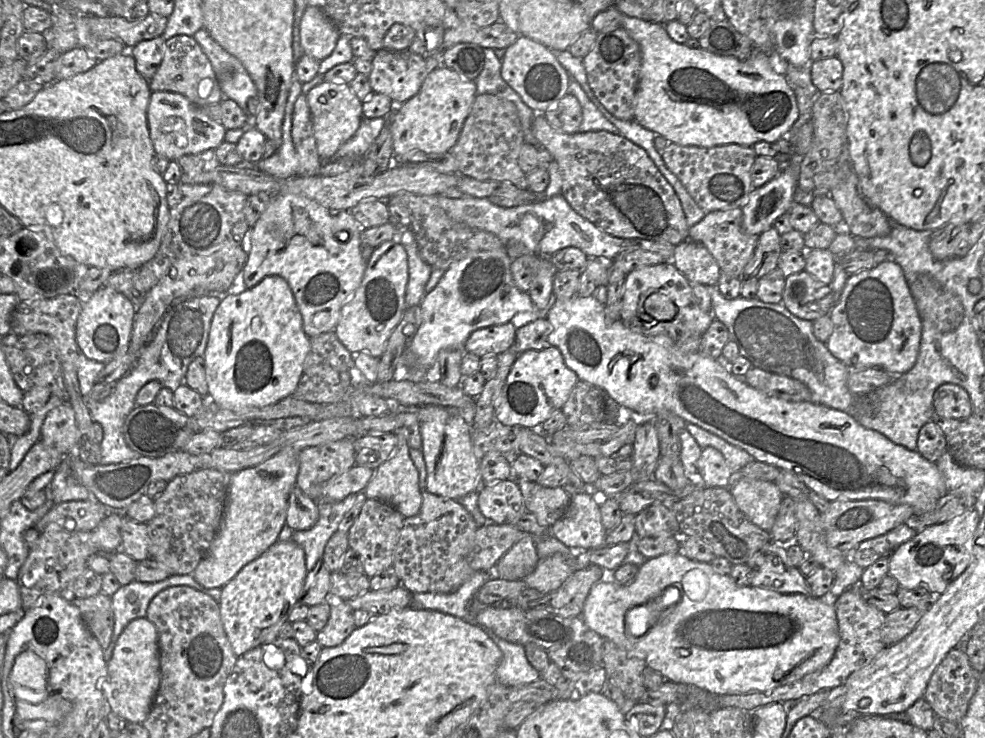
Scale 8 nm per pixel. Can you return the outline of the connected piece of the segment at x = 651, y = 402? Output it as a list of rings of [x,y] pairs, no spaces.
[[[576,295],[567,299],[553,299],[545,311],[545,318],[552,325],[552,330],[548,335],[548,343],[561,351],[565,364],[577,374],[579,380],[591,383],[605,393],[608,404],[616,403],[628,409],[634,415],[655,415],[656,417],[656,413],[661,409],[669,410],[681,417],[686,423],[695,424],[720,437],[729,444],[746,451],[755,461],[771,464],[779,470],[791,473],[803,482],[810,491],[817,493],[829,502],[836,500],[857,501],[876,499],[894,505],[910,505],[914,509],[915,515],[922,515],[933,510],[938,500],[949,493],[945,480],[936,464],[923,458],[916,450],[908,450],[903,446],[893,443],[879,432],[863,427],[851,415],[845,412],[812,402],[789,402],[780,398],[767,396],[749,386],[743,377],[737,377],[730,373],[722,361],[703,356],[698,352],[685,354],[678,351],[675,346],[675,341],[666,335],[645,336],[624,326],[621,320],[607,323],[604,305],[605,303],[602,304],[592,295],[588,297]]]

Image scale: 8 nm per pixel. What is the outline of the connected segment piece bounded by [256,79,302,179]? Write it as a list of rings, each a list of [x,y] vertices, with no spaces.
[[[294,79],[285,106],[280,147],[272,156],[256,162],[258,170],[279,179],[296,175],[299,168],[299,157],[293,144],[291,131],[294,104],[298,96],[302,94],[301,87],[302,83]]]

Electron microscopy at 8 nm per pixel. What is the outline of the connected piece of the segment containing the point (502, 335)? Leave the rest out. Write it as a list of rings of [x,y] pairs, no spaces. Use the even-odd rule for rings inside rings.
[[[512,322],[475,330],[465,341],[463,350],[480,358],[499,355],[513,346],[516,330]]]

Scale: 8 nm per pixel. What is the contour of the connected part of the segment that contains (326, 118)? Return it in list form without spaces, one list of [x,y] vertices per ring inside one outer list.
[[[325,81],[310,89],[306,98],[312,117],[317,153],[321,160],[328,161],[356,133],[363,118],[363,102],[357,98],[349,84]]]

